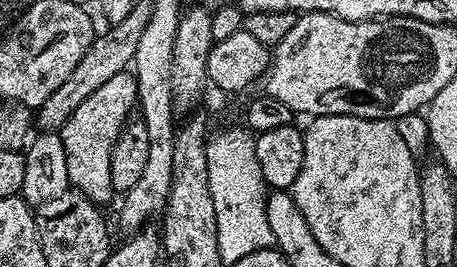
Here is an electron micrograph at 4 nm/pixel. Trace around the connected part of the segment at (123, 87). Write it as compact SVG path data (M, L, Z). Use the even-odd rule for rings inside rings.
M123 71L101 84L92 95L85 99L62 126L64 155L68 159L68 179L71 186L78 189L86 198L95 203L103 203L115 196L112 187L112 147L120 131L131 120L130 113L138 104L138 82L133 72Z

